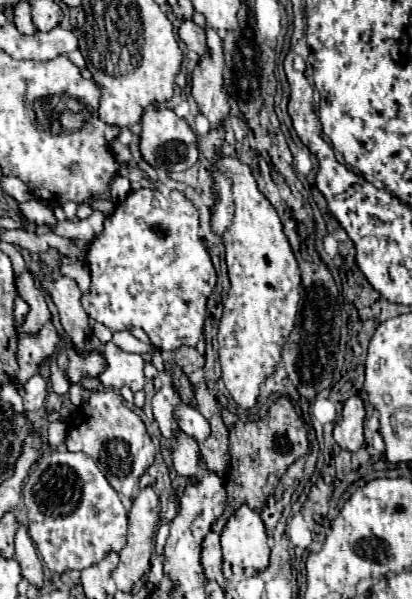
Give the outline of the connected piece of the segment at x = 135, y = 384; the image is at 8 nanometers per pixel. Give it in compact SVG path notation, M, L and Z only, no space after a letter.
M112 341L104 345L104 355L106 355L106 371L98 377L104 387L114 387L120 389L128 385L134 393L144 387L144 359L136 353L126 353L118 349Z

